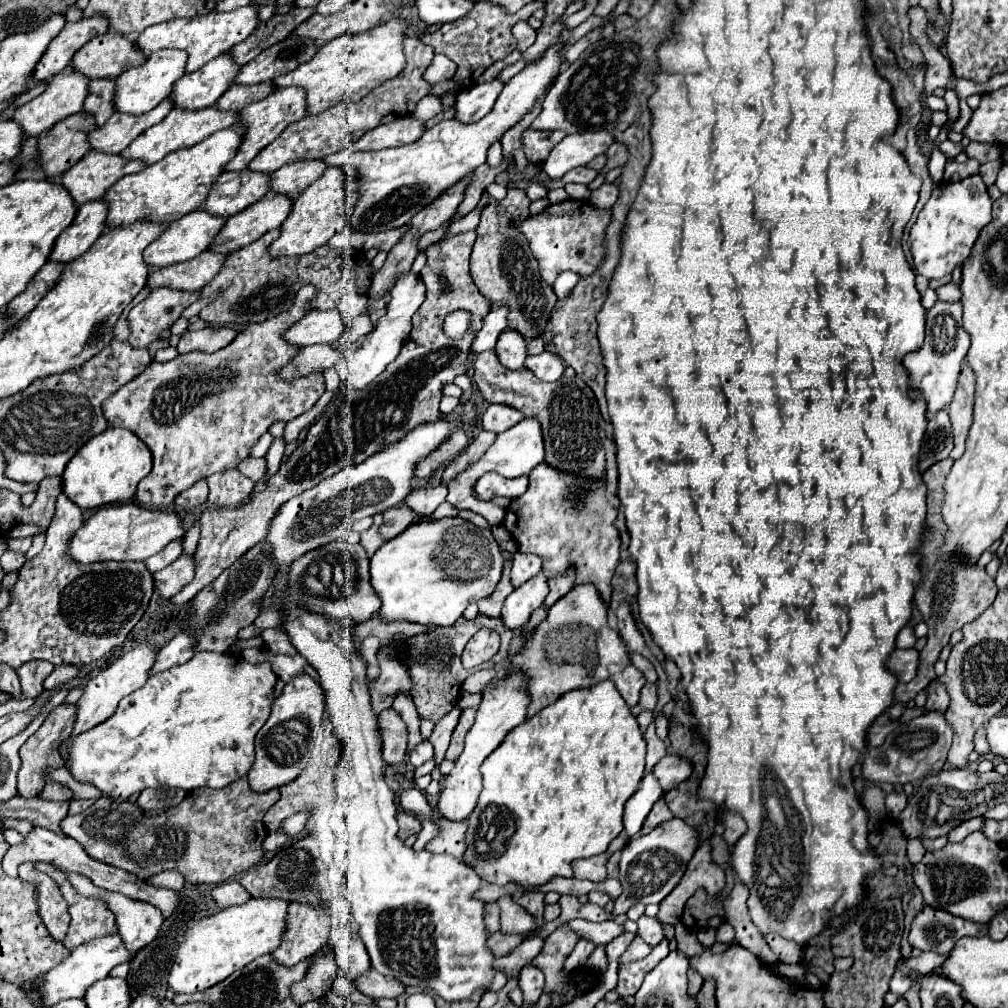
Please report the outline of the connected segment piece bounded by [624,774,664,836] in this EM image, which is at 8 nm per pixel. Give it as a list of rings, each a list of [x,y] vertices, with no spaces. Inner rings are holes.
[[[644,774],[640,788],[636,790],[636,794],[626,802],[624,808],[624,830],[628,832],[628,836],[634,836],[640,832],[648,812],[652,810],[654,802],[662,798],[662,788],[658,786],[656,778],[652,774]]]

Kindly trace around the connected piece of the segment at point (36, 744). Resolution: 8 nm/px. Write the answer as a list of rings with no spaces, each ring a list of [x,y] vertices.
[[[60,704],[56,706],[48,716],[46,720],[42,722],[42,726],[38,728],[38,732],[34,732],[26,744],[20,748],[20,758],[22,758],[22,766],[20,766],[20,772],[18,772],[18,794],[24,796],[24,798],[34,798],[42,788],[44,788],[44,778],[42,778],[42,770],[44,768],[60,768],[60,760],[56,758],[58,752],[58,744],[74,730],[74,716],[78,712],[78,706],[76,704]]]

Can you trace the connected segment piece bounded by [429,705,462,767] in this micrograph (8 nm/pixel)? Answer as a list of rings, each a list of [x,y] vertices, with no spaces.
[[[456,705],[440,722],[435,724],[433,732],[429,737],[430,743],[434,746],[434,760],[437,767],[445,759],[446,750],[450,744],[454,728],[459,722],[461,712],[462,709]]]

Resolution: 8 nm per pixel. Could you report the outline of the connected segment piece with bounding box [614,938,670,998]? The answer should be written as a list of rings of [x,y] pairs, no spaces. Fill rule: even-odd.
[[[664,938],[662,942],[658,942],[652,952],[642,958],[642,960],[636,960],[636,962],[630,962],[630,964],[620,964],[618,968],[618,984],[614,988],[614,992],[620,996],[620,998],[626,998],[626,996],[634,996],[644,980],[644,974],[650,972],[662,958],[666,958],[670,952],[668,948],[668,938]]]

